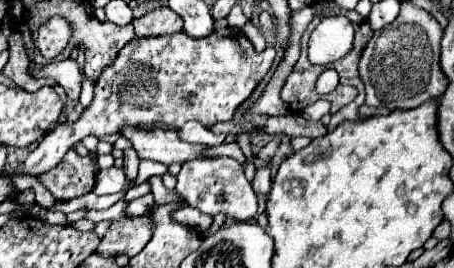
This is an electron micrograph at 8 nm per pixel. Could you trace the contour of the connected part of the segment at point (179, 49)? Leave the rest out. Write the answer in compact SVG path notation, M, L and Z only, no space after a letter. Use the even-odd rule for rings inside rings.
M231 27L213 31L209 37L203 37L203 39L193 39L193 37L185 35L183 31L175 33L175 35L167 35L167 37L147 37L141 41L133 39L131 43L127 43L119 51L113 65L109 65L103 71L101 79L95 85L95 99L93 99L91 107L85 109L81 119L77 123L55 125L55 129L43 137L43 141L37 145L37 149L29 153L29 157L21 165L19 173L21 175L47 173L83 137L87 137L87 135L103 137L103 135L119 133L119 129L123 125L161 123L161 125L167 125L171 129L179 129L187 121L199 121L203 127L209 129L215 123L231 121L235 117L237 107L255 91L255 87L267 75L273 61L275 61L275 49L273 47L267 47L265 51L259 53L259 51L255 51L251 41L245 39L245 35L239 29L231 29Z

